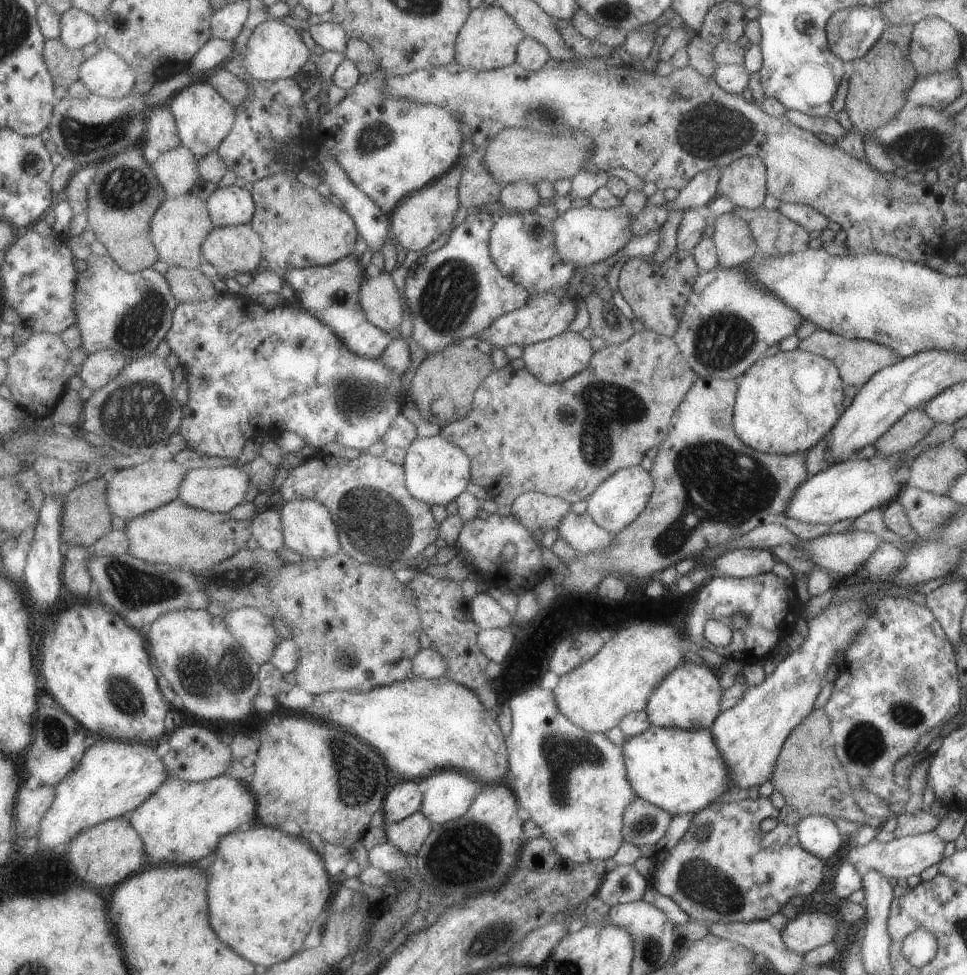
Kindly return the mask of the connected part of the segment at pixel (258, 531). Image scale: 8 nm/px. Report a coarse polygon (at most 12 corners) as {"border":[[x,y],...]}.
{"border":[[281,510],[253,516],[253,538],[264,549],[287,548]]}

